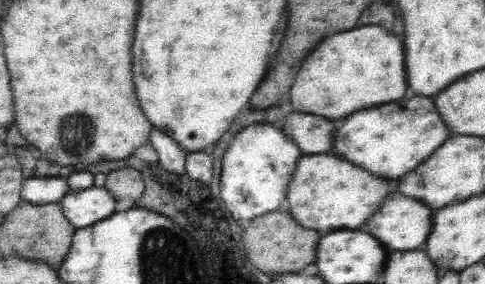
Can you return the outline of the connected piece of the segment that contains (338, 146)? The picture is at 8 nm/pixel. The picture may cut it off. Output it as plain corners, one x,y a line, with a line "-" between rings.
418,95
406,99
404,96
404,99
388,105
352,113
344,123
337,121
330,151
336,157
345,157
353,165
366,165
363,169
373,175
400,179
414,167
418,168
452,135
454,133
450,133
432,99

